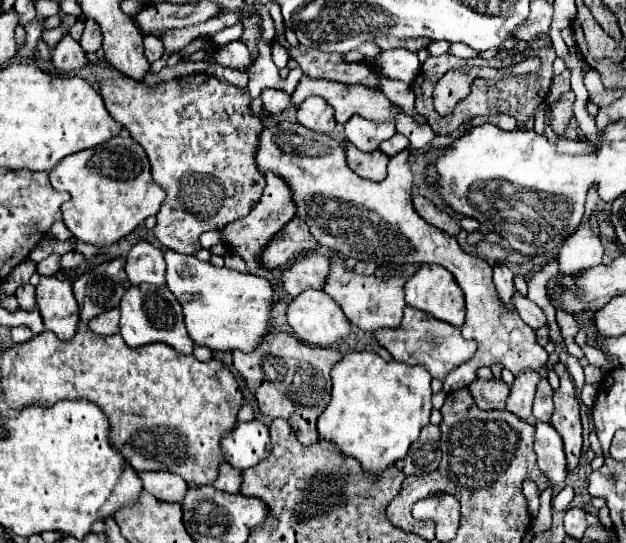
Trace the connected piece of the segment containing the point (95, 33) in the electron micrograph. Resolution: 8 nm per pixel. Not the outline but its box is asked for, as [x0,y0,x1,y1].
[79,19,103,53]

